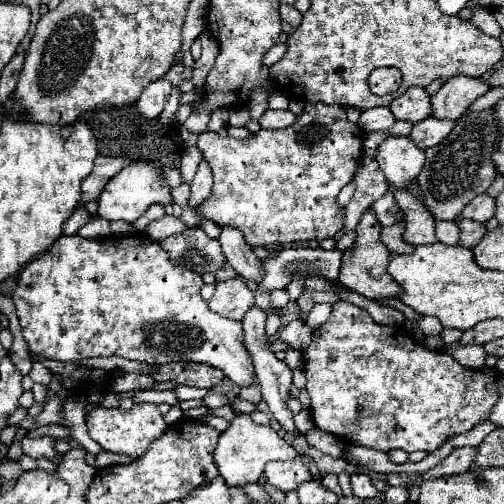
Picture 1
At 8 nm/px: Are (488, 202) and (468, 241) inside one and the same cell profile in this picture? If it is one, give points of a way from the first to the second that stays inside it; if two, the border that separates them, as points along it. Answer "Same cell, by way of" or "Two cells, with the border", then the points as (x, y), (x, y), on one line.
Two cells, with the border (462, 216), (474, 219), (479, 223), (485, 224)

